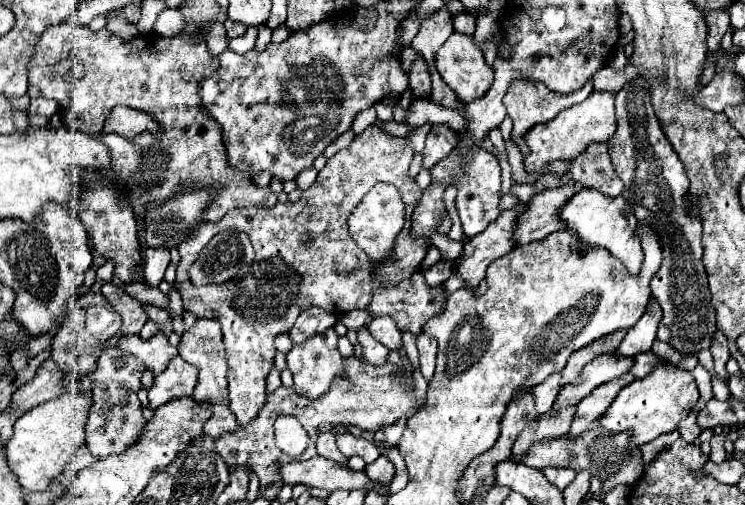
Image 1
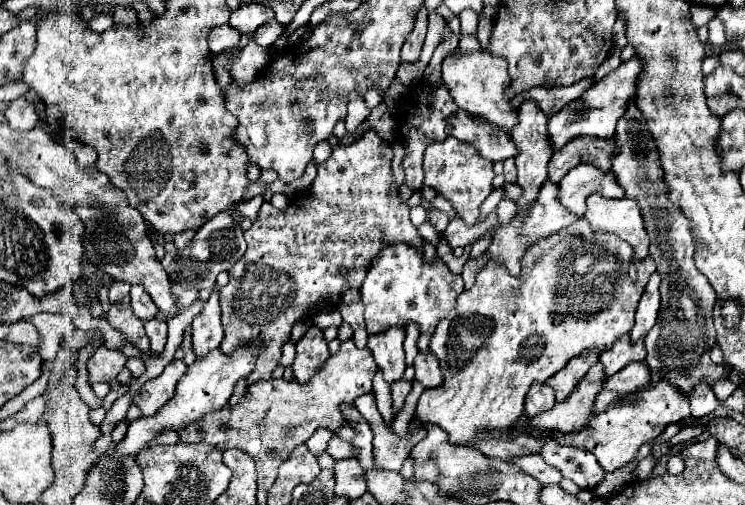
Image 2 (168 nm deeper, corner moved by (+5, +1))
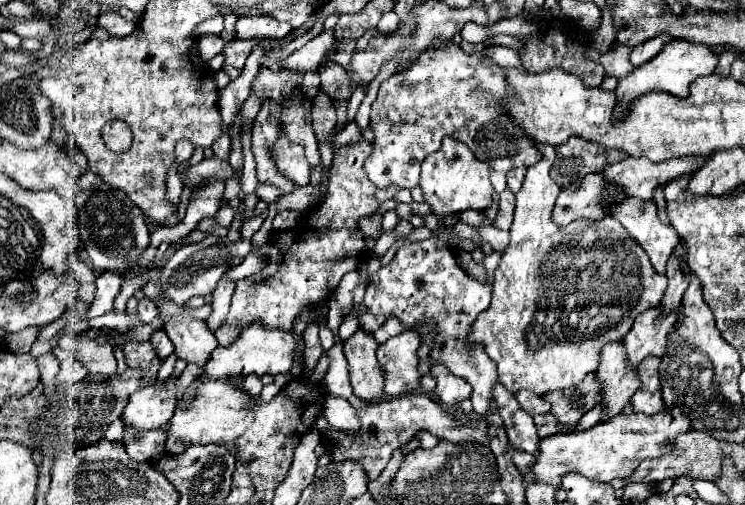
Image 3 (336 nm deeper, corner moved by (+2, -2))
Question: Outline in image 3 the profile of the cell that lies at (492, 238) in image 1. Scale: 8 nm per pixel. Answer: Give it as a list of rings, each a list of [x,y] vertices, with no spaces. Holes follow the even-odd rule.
[[[589,174],[581,186],[561,190],[553,208],[553,222],[567,226],[573,220],[601,220],[609,214],[609,208],[623,202],[625,192],[617,184],[605,180],[603,174]]]

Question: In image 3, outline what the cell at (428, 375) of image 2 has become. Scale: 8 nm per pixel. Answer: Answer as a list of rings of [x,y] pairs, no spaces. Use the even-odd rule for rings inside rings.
[[[433,366],[431,368],[431,374],[437,378],[437,388],[435,388],[435,394],[437,398],[445,404],[445,406],[455,406],[467,398],[471,398],[471,386],[459,378],[459,376],[453,376],[445,366]]]

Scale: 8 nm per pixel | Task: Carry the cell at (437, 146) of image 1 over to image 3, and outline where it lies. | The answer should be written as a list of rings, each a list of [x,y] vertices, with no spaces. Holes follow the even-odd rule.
[[[445,42],[439,48],[425,50],[417,62],[401,72],[393,74],[389,80],[385,80],[379,88],[377,100],[371,106],[371,130],[375,134],[373,138],[373,152],[365,160],[365,172],[367,178],[377,188],[415,188],[419,184],[419,166],[421,162],[433,154],[437,148],[441,148],[441,140],[445,136],[451,136],[471,148],[471,152],[481,160],[487,162],[493,170],[507,172],[511,168],[519,166],[533,166],[541,160],[541,152],[537,150],[535,142],[525,134],[525,130],[515,124],[507,116],[507,100],[513,96],[513,88],[507,84],[505,72],[483,52],[467,54],[457,46],[455,42]]]

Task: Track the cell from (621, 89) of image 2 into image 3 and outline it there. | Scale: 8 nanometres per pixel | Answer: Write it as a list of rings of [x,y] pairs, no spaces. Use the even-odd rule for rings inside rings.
[[[671,40],[669,44],[663,46],[663,50],[653,60],[649,60],[647,64],[635,68],[629,76],[619,80],[619,86],[617,86],[617,102],[619,102],[619,106],[615,110],[615,116],[621,118],[625,114],[627,104],[635,96],[641,96],[645,92],[659,90],[659,92],[669,92],[669,94],[679,96],[679,98],[689,96],[689,86],[693,84],[693,80],[699,78],[699,76],[713,74],[717,64],[719,64],[719,56],[709,46],[687,42],[687,40]]]

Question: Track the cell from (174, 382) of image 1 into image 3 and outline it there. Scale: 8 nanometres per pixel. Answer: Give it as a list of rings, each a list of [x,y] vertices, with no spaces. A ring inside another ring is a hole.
[[[169,378],[161,386],[151,384],[149,388],[137,390],[123,412],[123,422],[131,426],[135,434],[163,428],[169,424],[175,406],[177,406],[175,380]]]

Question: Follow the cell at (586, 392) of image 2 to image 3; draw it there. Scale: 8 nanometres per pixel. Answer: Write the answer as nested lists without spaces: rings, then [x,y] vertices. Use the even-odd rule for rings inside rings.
[[[623,342],[605,344],[605,348],[601,350],[601,368],[597,370],[597,376],[605,392],[603,400],[607,404],[605,420],[609,420],[623,412],[635,390],[641,386],[637,368],[627,364],[627,352]]]

